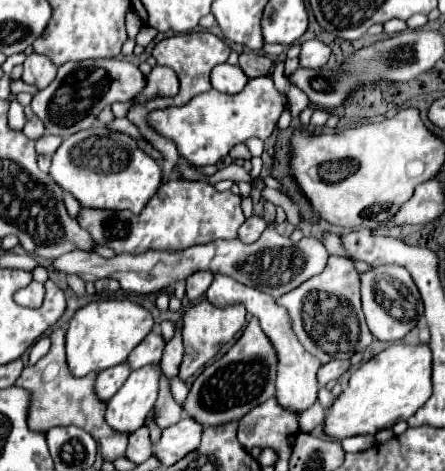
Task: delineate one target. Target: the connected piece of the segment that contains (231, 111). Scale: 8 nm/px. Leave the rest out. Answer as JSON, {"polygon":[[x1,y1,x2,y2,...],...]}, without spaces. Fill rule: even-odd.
{"polygon":[[265,75,249,79,245,89,237,95,227,95,211,89,207,93,193,97,189,103,181,107,165,107,151,111,147,115,147,123,161,137,171,139,177,145,179,155,185,157,189,165,205,167,215,165,237,143,243,143,251,137,267,139,275,131,277,121,285,107,287,95,279,93,273,85,273,79]]}

